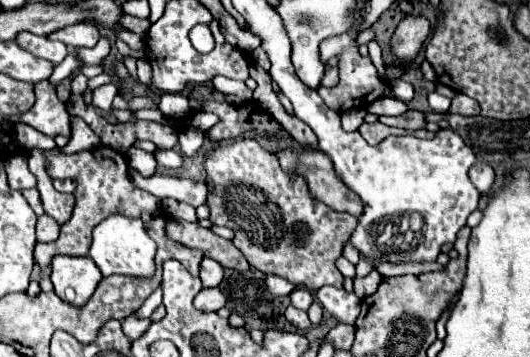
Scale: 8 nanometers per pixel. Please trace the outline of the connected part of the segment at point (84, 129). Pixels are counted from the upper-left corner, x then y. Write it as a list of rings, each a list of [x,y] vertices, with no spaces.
[[[70,115],[71,127],[73,127],[73,137],[69,139],[69,143],[65,147],[61,147],[61,153],[77,153],[79,147],[83,149],[95,149],[101,145],[99,135],[77,115]]]

